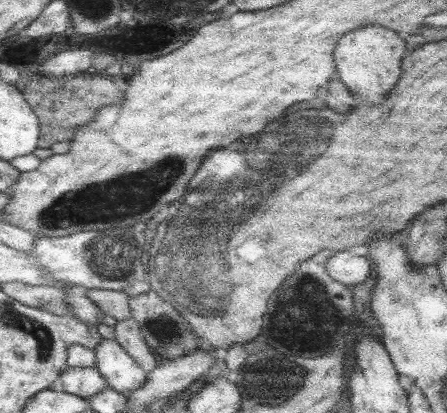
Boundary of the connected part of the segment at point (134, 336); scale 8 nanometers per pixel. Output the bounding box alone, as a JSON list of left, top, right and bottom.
[114,318,156,374]

